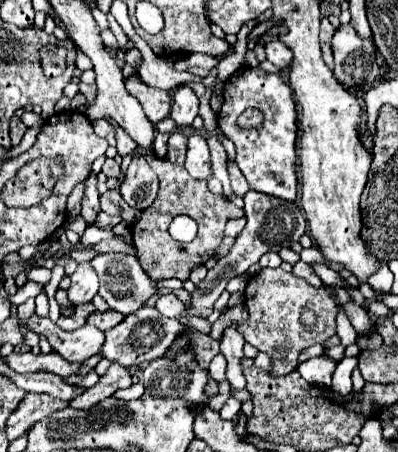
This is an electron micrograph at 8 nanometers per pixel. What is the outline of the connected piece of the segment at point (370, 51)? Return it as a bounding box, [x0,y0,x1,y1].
[331,25,379,87]

